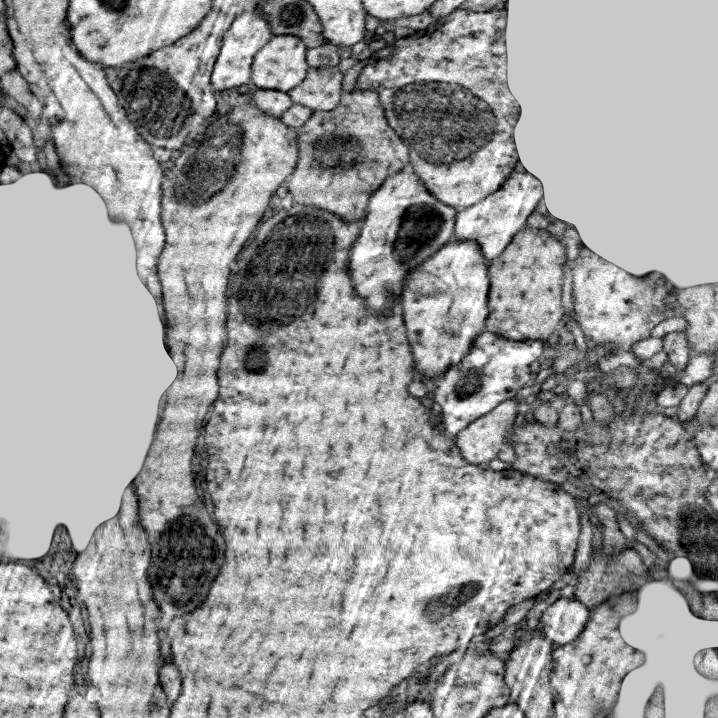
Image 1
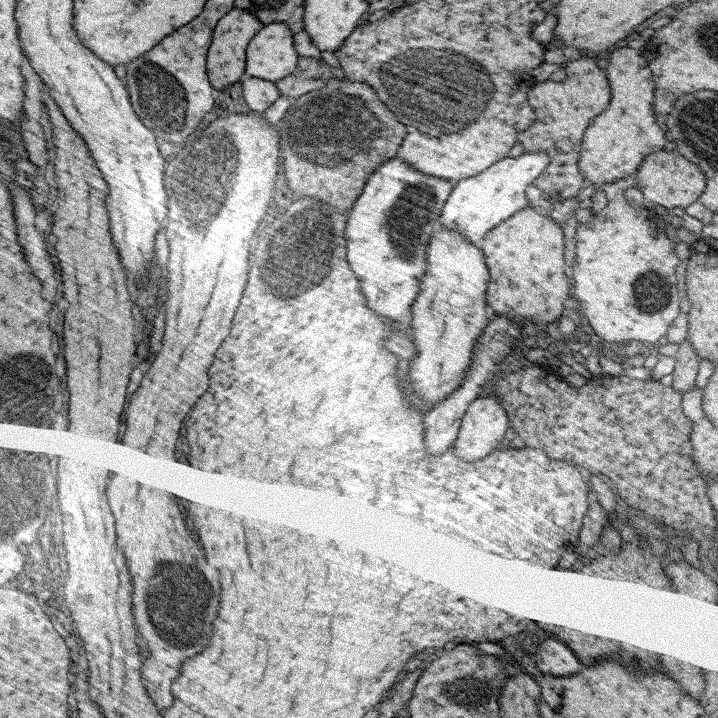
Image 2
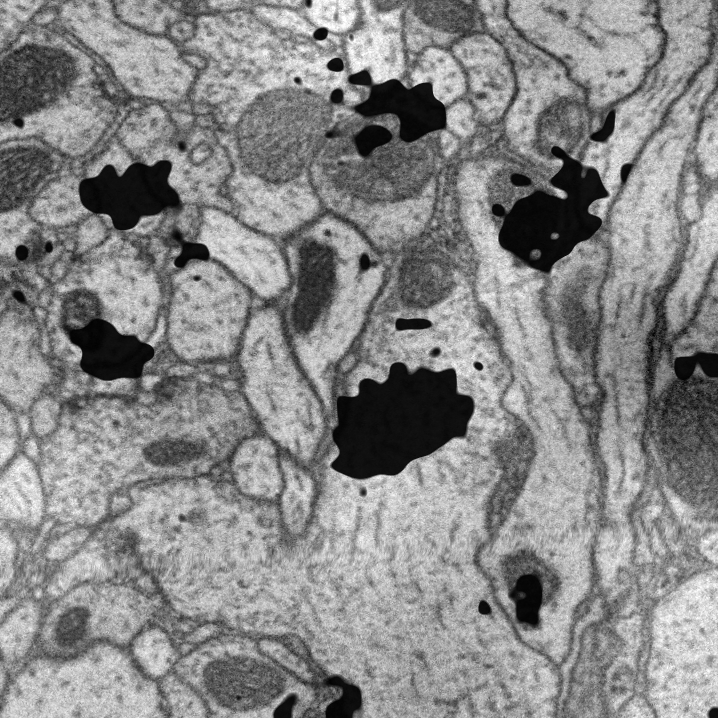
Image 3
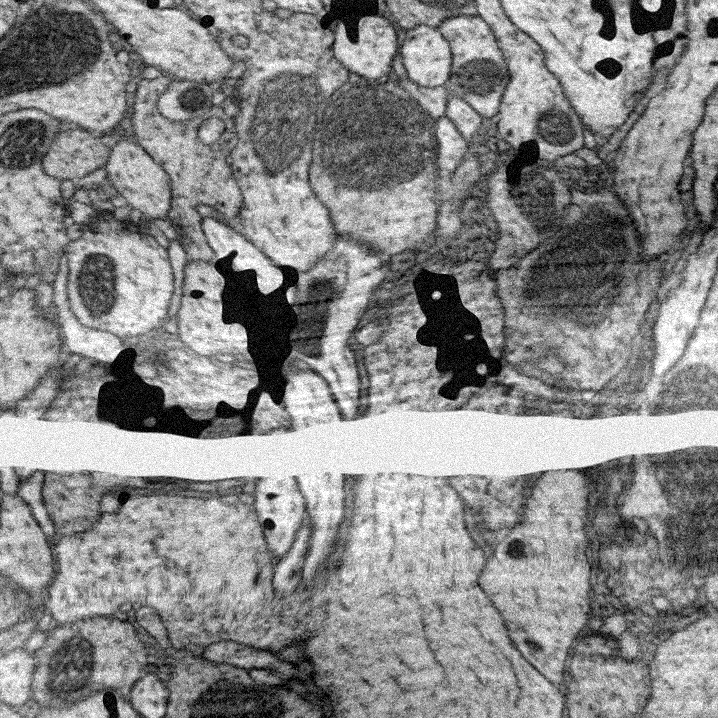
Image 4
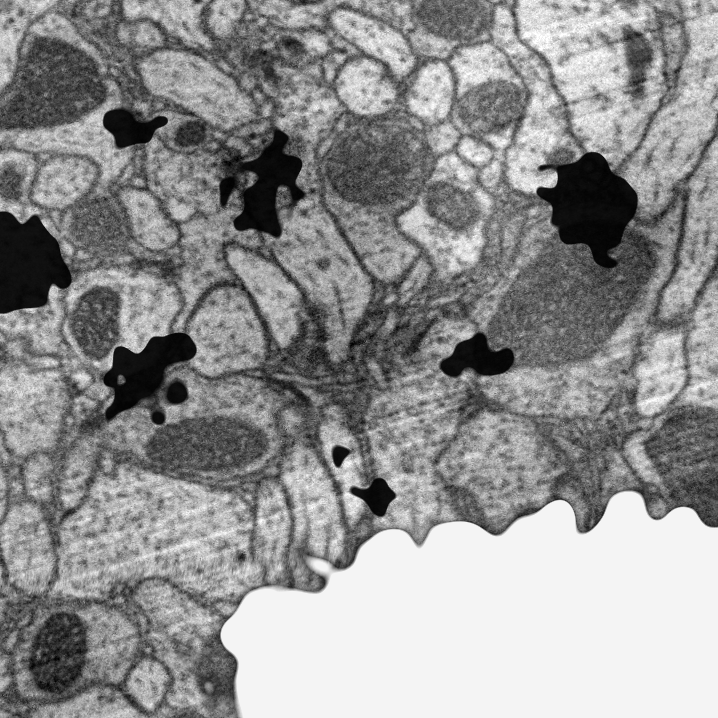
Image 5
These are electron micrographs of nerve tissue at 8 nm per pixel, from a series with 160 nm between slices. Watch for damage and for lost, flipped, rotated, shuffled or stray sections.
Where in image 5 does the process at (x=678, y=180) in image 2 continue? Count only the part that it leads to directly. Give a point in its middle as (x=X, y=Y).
(x=64, y=181)

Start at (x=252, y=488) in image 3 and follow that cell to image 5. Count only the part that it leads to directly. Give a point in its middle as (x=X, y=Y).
(x=271, y=534)

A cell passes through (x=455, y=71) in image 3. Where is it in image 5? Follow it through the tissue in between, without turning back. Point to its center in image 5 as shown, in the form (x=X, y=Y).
(x=431, y=96)

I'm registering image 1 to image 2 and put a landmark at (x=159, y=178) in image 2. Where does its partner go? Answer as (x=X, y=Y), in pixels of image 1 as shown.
(x=149, y=193)

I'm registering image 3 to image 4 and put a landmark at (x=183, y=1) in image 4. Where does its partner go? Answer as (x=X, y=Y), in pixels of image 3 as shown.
(x=178, y=34)

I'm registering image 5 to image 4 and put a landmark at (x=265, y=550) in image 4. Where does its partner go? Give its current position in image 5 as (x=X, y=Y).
(x=258, y=529)

